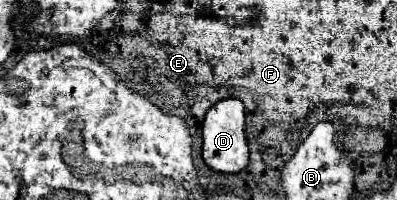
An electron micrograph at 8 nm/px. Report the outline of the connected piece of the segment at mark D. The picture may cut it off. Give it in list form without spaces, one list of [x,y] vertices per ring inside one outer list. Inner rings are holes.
[[[223,99],[213,105],[203,121],[203,161],[209,169],[219,173],[239,173],[247,167],[249,147],[245,141],[245,111],[239,99]]]

